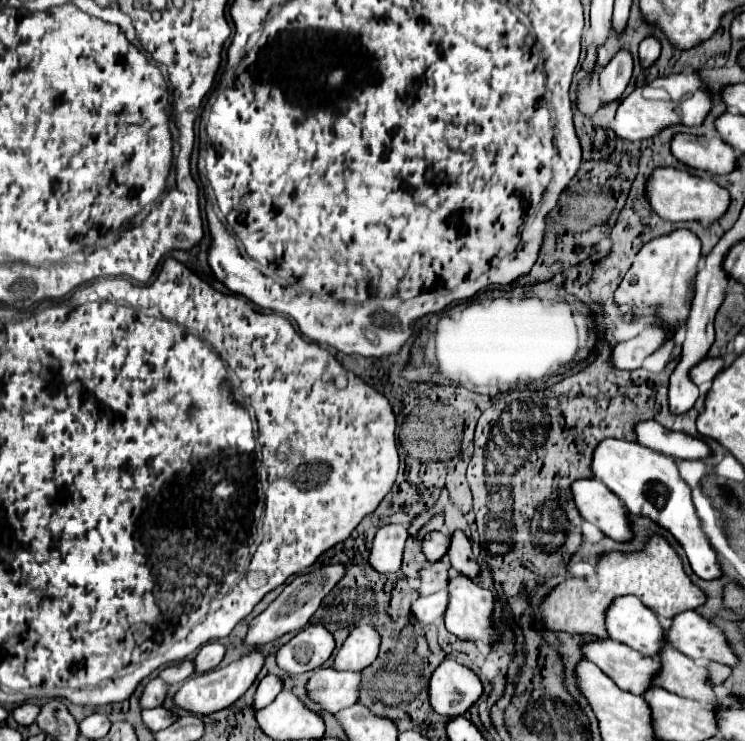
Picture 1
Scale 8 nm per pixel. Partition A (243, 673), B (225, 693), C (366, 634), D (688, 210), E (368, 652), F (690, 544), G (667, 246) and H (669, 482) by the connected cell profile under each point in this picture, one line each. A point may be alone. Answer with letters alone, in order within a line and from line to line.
A B
C E
D
F H
G

